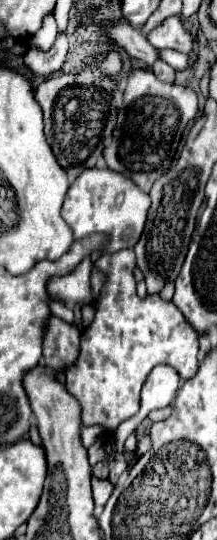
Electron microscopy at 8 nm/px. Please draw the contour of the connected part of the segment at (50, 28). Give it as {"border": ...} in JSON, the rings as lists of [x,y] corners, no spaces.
{"border":[[[51,16],[51,18],[47,18],[47,22],[43,22],[43,30],[39,30],[39,34],[35,34],[29,40],[29,46],[49,50],[55,42],[55,36],[57,36],[57,24],[55,24],[55,18]]]}

